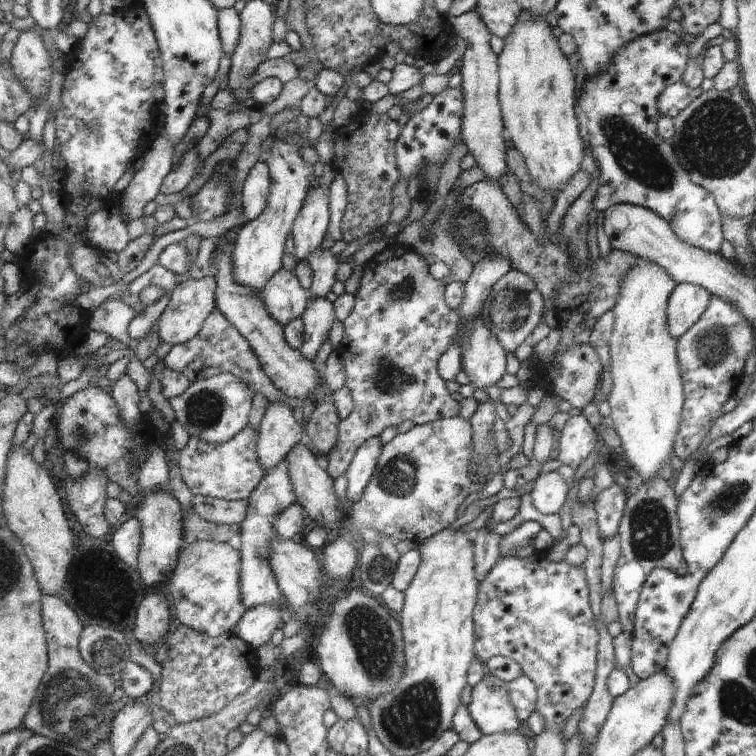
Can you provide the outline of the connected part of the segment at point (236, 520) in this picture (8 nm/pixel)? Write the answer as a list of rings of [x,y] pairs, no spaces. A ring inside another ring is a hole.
[[[195,494],[192,503],[202,518],[223,525],[243,525],[251,507],[249,499],[229,500],[206,494]]]

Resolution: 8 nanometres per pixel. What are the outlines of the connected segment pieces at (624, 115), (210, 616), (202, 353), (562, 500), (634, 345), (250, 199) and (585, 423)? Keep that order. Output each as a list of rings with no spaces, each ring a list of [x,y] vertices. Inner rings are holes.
[[[660,30],[641,36],[628,46],[622,47],[613,63],[610,63],[601,75],[586,76],[577,102],[577,115],[580,118],[585,147],[593,152],[595,162],[601,169],[601,187],[594,203],[595,212],[605,213],[620,203],[646,207],[666,219],[680,240],[703,251],[721,255],[720,244],[724,239],[722,216],[714,197],[706,188],[691,179],[689,172],[679,163],[673,145],[664,140],[657,131],[660,118],[658,99],[667,86],[681,80],[688,62],[687,46],[676,33]]]
[[[203,540],[189,543],[181,552],[175,577],[167,591],[174,602],[174,617],[210,636],[222,636],[236,628],[249,611],[242,590],[243,556],[232,543]]]
[[[220,309],[210,316],[201,334],[194,337],[194,340],[173,347],[164,363],[172,370],[188,376],[193,383],[222,373],[234,373],[242,380],[245,380],[255,390],[255,394],[258,391],[263,392],[270,402],[286,401],[292,410],[302,405],[298,399],[288,396],[282,389],[277,387],[277,384],[264,370],[261,360],[250,341]]]
[[[550,471],[537,478],[531,496],[543,514],[558,514],[573,492],[562,472]]]
[[[638,257],[625,272],[621,280],[620,300],[613,308],[614,324],[610,343],[612,356],[613,388],[609,396],[614,428],[622,441],[625,460],[645,483],[660,477],[658,469],[670,462],[672,449],[676,448],[676,438],[684,404],[682,370],[677,355],[677,339],[669,332],[668,306],[677,282],[659,265],[648,257]]]
[[[265,161],[251,170],[243,190],[243,211],[250,220],[256,220],[268,208],[272,181],[270,165]]]
[[[581,414],[571,417],[559,439],[559,459],[578,470],[596,450],[600,440],[598,434],[599,430],[592,426],[592,422],[586,416]]]

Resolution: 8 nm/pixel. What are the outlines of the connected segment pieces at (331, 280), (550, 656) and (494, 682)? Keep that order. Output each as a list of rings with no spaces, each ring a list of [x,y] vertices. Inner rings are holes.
[[[320,247],[307,258],[307,263],[313,269],[315,276],[313,287],[310,290],[312,297],[328,296],[332,292],[334,284],[338,282],[336,276],[340,272],[342,261],[330,249]]]
[[[546,549],[546,551],[537,551],[530,557],[518,558],[514,555],[506,555],[501,557],[500,560],[494,565],[492,570],[489,570],[486,580],[481,584],[479,601],[475,612],[475,632],[477,634],[477,656],[482,660],[488,662],[494,656],[503,655],[513,658],[518,661],[522,668],[525,670],[525,674],[528,675],[539,688],[539,705],[538,711],[544,716],[546,722],[545,729],[552,729],[553,731],[562,733],[566,730],[566,724],[570,720],[570,716],[576,714],[576,710],[580,708],[586,708],[589,700],[594,694],[597,685],[597,674],[599,669],[599,642],[601,639],[600,631],[597,625],[597,614],[593,609],[593,601],[591,600],[591,588],[589,576],[587,575],[586,567],[575,567],[565,559],[555,562],[550,560],[548,556],[549,551],[552,549]]]
[[[492,674],[486,676],[474,687],[469,707],[476,724],[485,735],[526,730],[525,724],[521,721],[517,708],[510,698],[510,691],[509,683]]]

